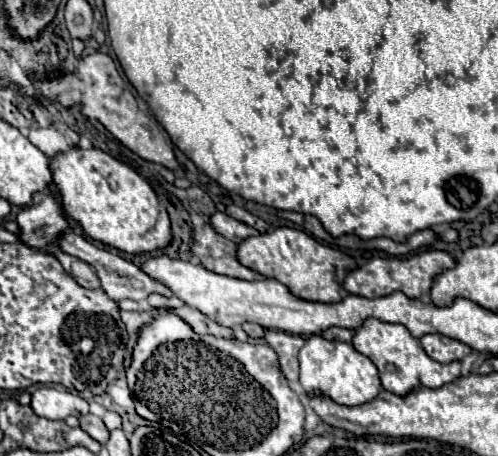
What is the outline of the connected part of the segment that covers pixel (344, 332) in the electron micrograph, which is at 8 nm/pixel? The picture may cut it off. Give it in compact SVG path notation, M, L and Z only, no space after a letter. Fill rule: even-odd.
M329 328L325 332L321 332L321 336L325 340L339 340L339 342L351 342L355 330L347 330L347 328Z

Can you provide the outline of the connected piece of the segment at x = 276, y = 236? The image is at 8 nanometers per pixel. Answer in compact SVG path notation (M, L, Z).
M277 228L271 234L243 240L237 246L237 260L267 278L279 280L293 296L305 298L309 302L339 302L339 290L345 276L351 268L357 268L357 264L347 254L323 246L303 230L295 228Z

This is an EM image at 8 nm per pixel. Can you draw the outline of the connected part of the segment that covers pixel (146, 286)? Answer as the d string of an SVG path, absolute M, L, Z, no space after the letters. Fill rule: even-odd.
M65 232L65 234L61 234L61 236L57 238L57 244L59 244L59 248L61 248L63 252L67 252L67 254L71 254L71 256L77 256L77 258L85 260L87 264L95 266L97 276L99 276L99 280L101 280L101 288L103 288L105 294L109 294L109 298L115 300L115 302L119 302L119 300L123 300L123 298L131 298L131 300L137 300L137 302L139 302L139 300L145 300L149 294L161 294L161 296L167 296L167 298L175 296L175 294L169 290L169 286L165 286L163 282L157 282L155 278L149 278L149 274L145 274L145 272L141 270L141 266L137 266L137 264L133 264L133 262L121 258L119 254L111 254L111 252L107 252L107 250L101 250L101 248L89 244L83 236L77 236L77 234L73 234L73 232Z

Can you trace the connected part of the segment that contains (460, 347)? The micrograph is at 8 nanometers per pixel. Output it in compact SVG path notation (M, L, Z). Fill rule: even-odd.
M427 334L421 338L421 346L423 350L437 362L453 362L453 360L463 360L471 348L459 340L447 338L443 334Z

